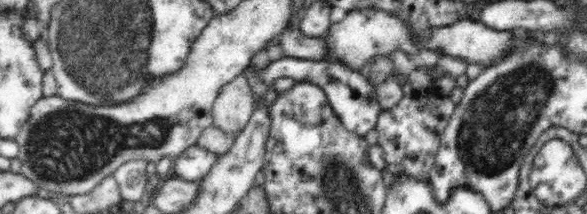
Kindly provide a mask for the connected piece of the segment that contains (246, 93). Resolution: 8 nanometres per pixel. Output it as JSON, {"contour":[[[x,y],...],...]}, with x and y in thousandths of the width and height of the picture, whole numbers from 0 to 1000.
{"contour":[[[407,346],[371,435],[363,505],[363,579],[378,607],[407,621],[429,533],[433,430],[422,350]]]}

